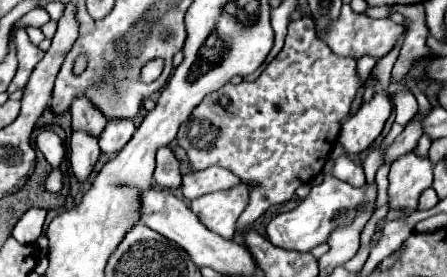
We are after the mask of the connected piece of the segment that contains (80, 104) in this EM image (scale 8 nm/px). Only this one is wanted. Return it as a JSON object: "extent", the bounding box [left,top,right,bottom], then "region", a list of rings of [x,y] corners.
{"extent":[70,97,106,135],"region":[[[76,97],[70,105],[72,113],[72,129],[82,129],[92,135],[100,135],[102,127],[106,125],[106,117],[102,117],[102,111],[88,99],[88,97]]]}

